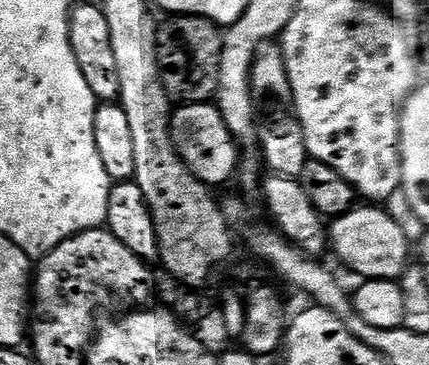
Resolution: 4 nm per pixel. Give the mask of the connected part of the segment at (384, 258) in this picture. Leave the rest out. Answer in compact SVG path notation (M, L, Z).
M362 204L349 210L347 214L341 214L333 219L328 226L328 246L334 254L354 274L359 274L359 279L388 278L391 280L401 279L412 258L412 242L406 239L406 230L390 214L385 214L382 208L374 204Z

